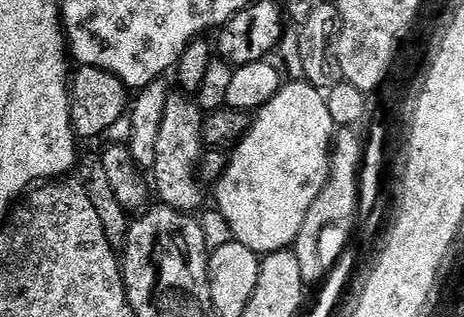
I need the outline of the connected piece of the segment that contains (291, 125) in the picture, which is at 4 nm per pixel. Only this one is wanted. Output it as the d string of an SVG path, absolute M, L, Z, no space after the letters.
M289 80L287 83L281 84L276 94L255 114L252 125L249 126L248 132L244 137L236 142L231 150L232 158L228 161L228 166L224 169L224 174L215 182L216 185L216 205L220 208L220 213L224 216L224 221L228 224L228 229L235 240L241 241L246 247L250 247L253 251L261 255L276 253L280 249L289 248L295 242L298 231L302 231L302 219L306 219L306 211L310 211L310 203L314 203L314 199L318 197L322 191L322 187L328 178L328 167L330 164L330 150L334 140L334 126L332 124L332 116L330 115L330 107L328 106L325 94L317 89L315 85L308 84L307 81Z

